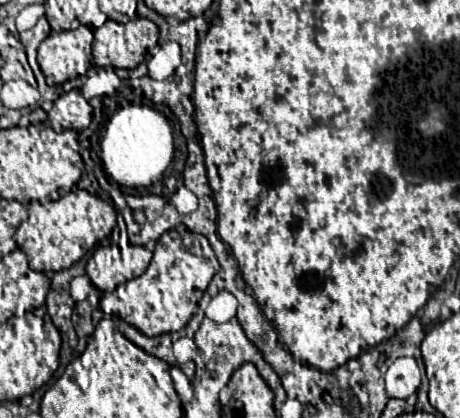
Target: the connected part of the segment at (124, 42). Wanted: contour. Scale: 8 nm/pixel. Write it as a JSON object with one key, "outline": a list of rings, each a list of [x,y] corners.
{"outline":[[[134,18],[126,24],[118,24],[114,20],[108,20],[108,24],[94,30],[92,43],[94,65],[132,70],[146,58],[146,54],[156,46],[156,42],[158,42],[158,26],[154,22],[150,22],[148,18]]]}

